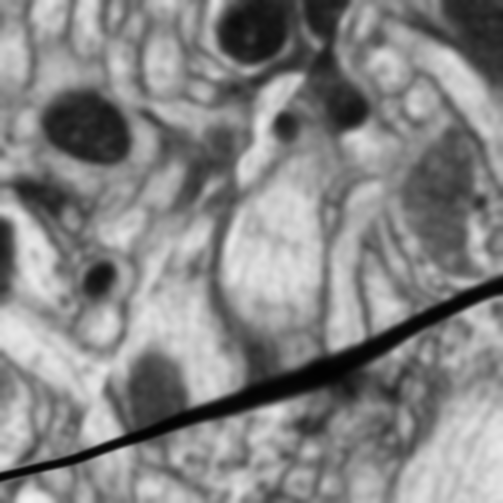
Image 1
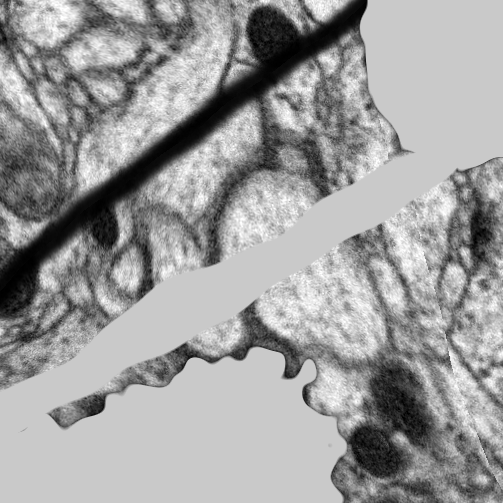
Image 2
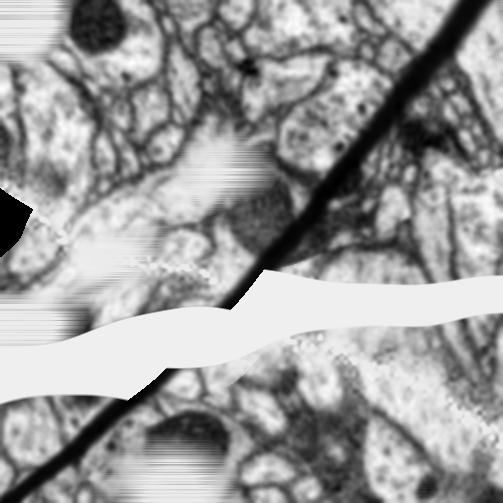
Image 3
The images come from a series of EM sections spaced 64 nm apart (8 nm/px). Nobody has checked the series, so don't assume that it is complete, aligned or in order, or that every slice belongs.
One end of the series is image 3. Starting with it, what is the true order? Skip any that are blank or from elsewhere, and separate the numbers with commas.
3, 1, 2

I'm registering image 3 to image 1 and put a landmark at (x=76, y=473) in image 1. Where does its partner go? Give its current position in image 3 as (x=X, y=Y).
(x=173, y=103)

